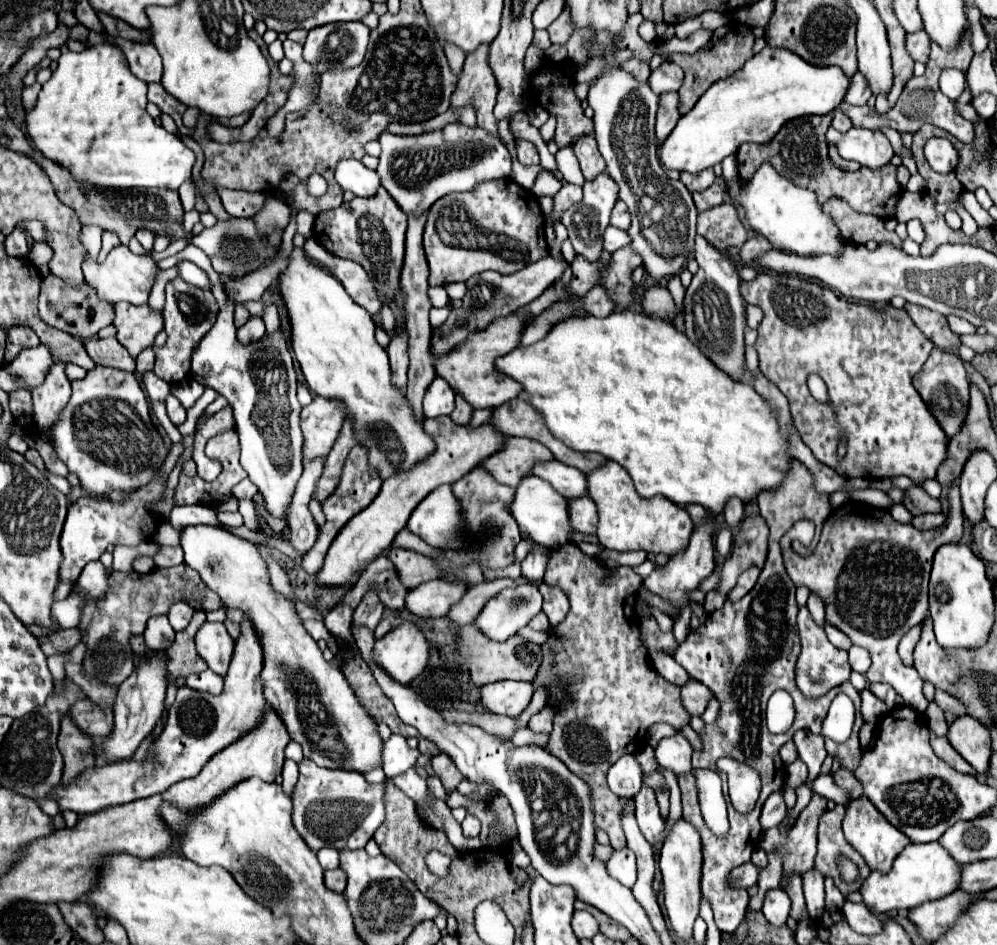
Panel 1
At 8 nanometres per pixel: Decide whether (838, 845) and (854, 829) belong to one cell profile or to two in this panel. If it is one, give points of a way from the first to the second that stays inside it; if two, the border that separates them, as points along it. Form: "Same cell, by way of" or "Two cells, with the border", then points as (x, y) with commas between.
Two cells, with the border (846, 807), (846, 814), (842, 823), (845, 838), (863, 856), (872, 871)

